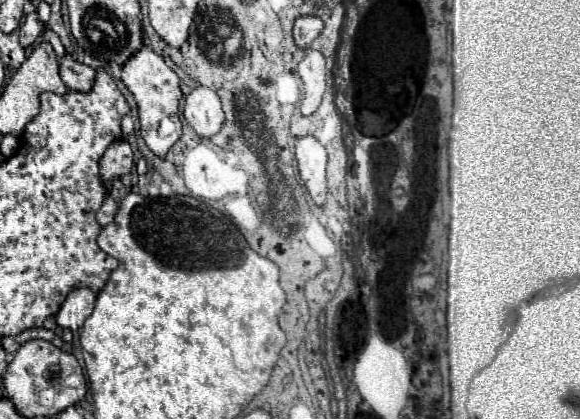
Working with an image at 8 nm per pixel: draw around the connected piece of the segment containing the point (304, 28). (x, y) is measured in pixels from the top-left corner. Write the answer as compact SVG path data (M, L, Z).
M299 16L293 26L293 38L297 46L307 48L323 30L323 20L319 16Z

